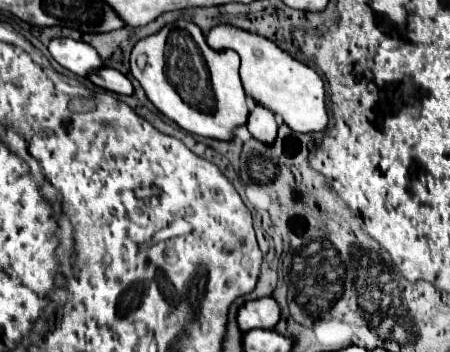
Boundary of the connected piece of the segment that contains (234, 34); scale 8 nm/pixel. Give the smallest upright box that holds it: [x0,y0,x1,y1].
[206,25,328,145]

